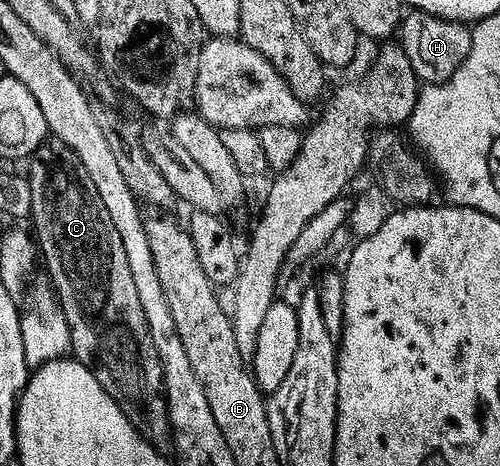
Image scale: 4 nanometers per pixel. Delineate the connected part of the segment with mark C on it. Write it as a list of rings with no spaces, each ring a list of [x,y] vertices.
[[[56,139],[46,140],[45,144],[37,150],[35,161],[38,161],[45,169],[28,170],[27,173],[29,179],[29,195],[31,198],[31,226],[33,225],[34,229],[32,229],[32,232],[35,234],[36,244],[39,246],[43,265],[49,268],[49,277],[53,280],[51,282],[51,288],[57,294],[58,301],[61,302],[61,310],[65,312],[69,329],[73,333],[72,356],[93,372],[95,379],[99,379],[99,383],[107,391],[107,395],[111,395],[119,403],[123,416],[139,430],[145,440],[154,443],[162,443],[161,441],[168,442],[171,437],[171,430],[169,427],[169,400],[165,398],[163,363],[159,359],[159,351],[155,351],[155,343],[151,339],[151,331],[147,327],[147,315],[143,315],[143,303],[139,303],[139,290],[135,288],[135,279],[131,275],[131,267],[127,267],[127,247],[123,247],[123,239],[119,235],[119,231],[115,227],[111,215],[103,207],[103,203],[99,199],[99,195],[95,191],[95,187],[91,183],[87,171],[81,166],[79,159],[75,155],[75,151],[71,151],[71,147],[67,147],[62,141]]]

